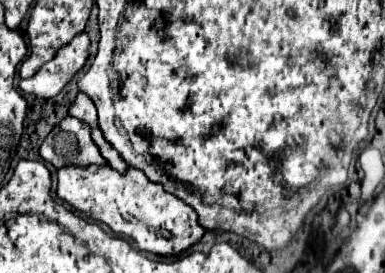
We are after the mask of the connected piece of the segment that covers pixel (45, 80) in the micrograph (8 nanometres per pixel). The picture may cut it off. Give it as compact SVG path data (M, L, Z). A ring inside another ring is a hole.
M86 33L76 35L64 49L56 53L52 61L48 61L40 71L28 81L20 81L20 89L24 93L34 93L40 99L56 97L62 87L84 67L90 55L90 37Z

